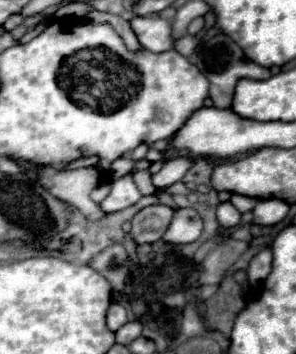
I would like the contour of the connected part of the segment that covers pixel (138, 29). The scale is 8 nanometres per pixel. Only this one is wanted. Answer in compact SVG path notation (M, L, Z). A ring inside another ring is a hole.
M136 16L130 20L140 44L150 52L166 52L174 46L172 20L160 16Z

